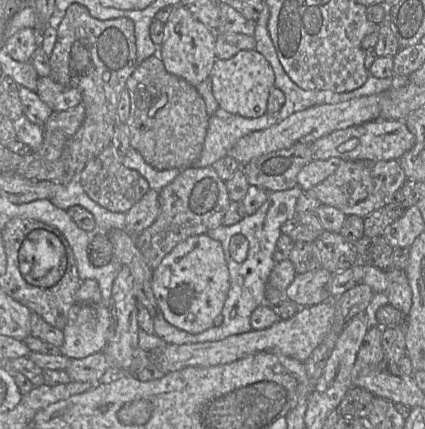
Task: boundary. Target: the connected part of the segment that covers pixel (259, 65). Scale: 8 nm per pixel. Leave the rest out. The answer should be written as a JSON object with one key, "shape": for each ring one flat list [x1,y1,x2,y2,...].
{"shape":[[241,50,230,59,216,59,210,78,213,96,221,109,246,118,258,118,267,113,267,101,275,86,275,74,257,50]]}

